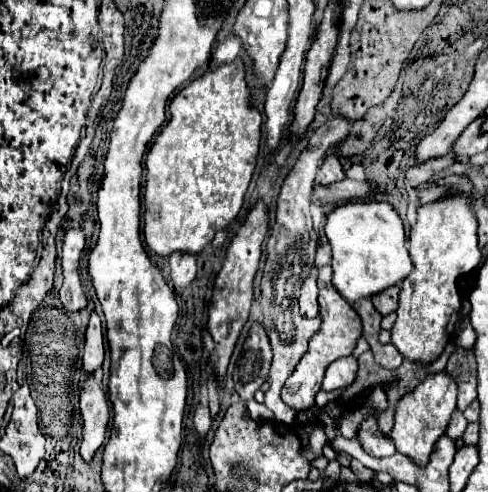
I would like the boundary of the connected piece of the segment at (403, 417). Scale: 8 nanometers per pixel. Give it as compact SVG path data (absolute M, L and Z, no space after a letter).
M445 371L431 373L411 393L403 395L397 401L397 405L395 405L395 425L393 425L391 433L387 433L385 437L389 437L393 441L393 445L399 453L411 457L417 465L425 465L433 447L435 447L435 441L445 433L445 427L451 419L451 413L455 411L455 403L457 403L457 383L455 383L455 379Z

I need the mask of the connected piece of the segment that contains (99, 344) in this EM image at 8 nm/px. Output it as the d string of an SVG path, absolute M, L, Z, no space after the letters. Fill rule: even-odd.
M97 313L91 315L89 325L87 325L87 333L85 333L85 353L83 353L83 375L89 377L95 371L101 369L103 365L103 329L101 329L101 319Z

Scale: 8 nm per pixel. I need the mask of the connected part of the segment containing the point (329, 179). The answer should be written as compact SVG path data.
M329 153L325 159L323 159L323 165L319 169L319 175L317 175L317 181L321 185L331 185L335 181L341 181L345 177L343 169L341 169L341 163L337 159L335 153Z

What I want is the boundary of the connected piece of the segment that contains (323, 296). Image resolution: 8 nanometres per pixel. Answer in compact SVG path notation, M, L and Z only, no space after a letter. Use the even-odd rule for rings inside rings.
M321 265L317 271L319 271L317 283L319 283L319 305L321 305L323 323L321 323L321 329L313 335L313 339L309 343L309 351L303 355L297 369L293 371L293 375L287 379L287 383L281 389L281 399L295 411L303 411L303 409L309 409L315 405L315 395L321 389L325 369L335 359L351 355L357 339L361 337L361 319L353 311L353 307L349 303L345 303L345 299L341 299L341 295L337 295L337 289L331 283L331 273L333 273L331 265Z

